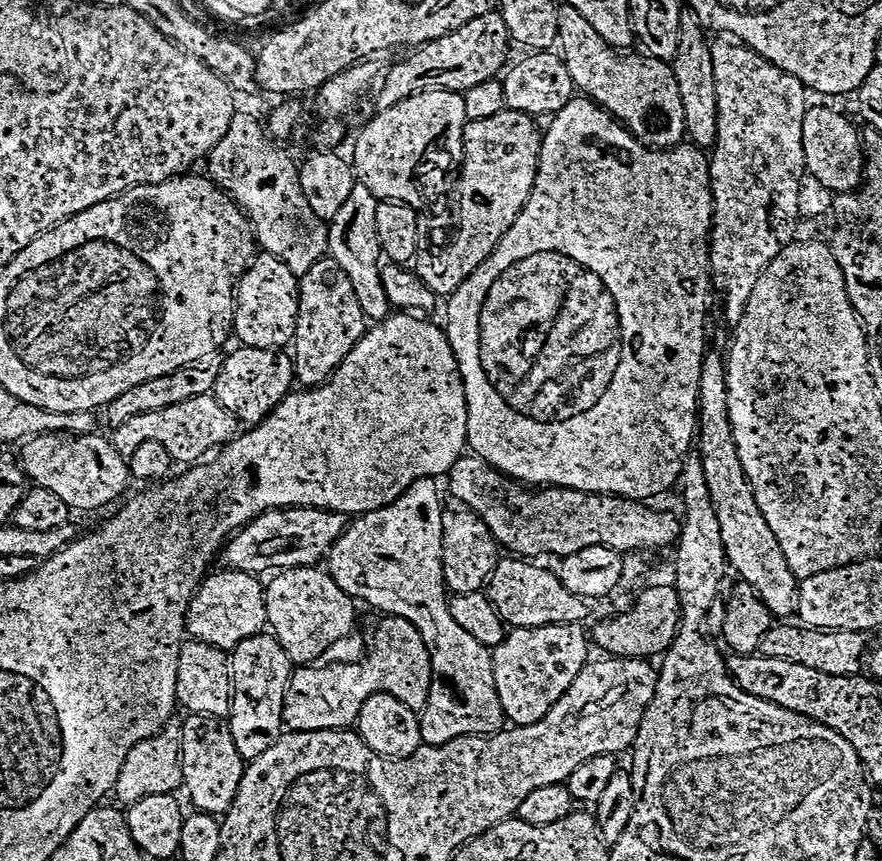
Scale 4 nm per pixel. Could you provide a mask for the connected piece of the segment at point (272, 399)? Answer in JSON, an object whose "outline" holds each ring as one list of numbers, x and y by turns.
{"outline":[[236,346,224,360,216,374,214,395,226,410,230,410,237,421,255,426,265,420,276,409,285,396,293,391,296,380,296,365,287,351,275,348,249,348]]}

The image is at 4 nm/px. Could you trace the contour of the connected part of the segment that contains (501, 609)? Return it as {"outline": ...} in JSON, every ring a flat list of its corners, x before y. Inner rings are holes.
{"outline":[[508,554,497,559,496,569,488,579,486,595,501,620,512,628,537,628,548,623,576,623,587,621,589,597,579,596,562,584,559,575,528,558]]}

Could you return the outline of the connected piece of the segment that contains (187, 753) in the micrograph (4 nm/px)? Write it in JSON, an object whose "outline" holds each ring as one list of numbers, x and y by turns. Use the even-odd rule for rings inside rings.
{"outline":[[192,714,187,717,189,720,184,724,184,736,182,735,182,756,186,761,186,789,196,799,195,807,201,812,213,814,227,813,232,807,234,798,238,794,239,780,244,777,246,761,240,756,238,746,232,737,232,731,228,729,223,719,215,716,201,716]]}

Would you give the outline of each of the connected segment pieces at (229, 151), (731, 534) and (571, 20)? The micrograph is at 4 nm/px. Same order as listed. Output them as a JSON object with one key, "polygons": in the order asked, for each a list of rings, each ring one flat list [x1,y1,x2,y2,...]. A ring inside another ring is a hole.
{"polygons":[[[237,114,206,157,207,175,239,204,254,229,259,247,286,262,292,272,302,274,314,262,325,259,328,230,302,194,297,161,292,161,287,150,275,143,279,144,261,121,259,124,252,116]],[[701,399,698,409,698,454,704,461,708,489,722,530,722,544,729,565,734,572,736,568,742,579,749,580,756,587,753,588,755,593,771,610,773,617,788,618,798,608,798,581,792,573,792,565,784,557,779,538,758,506,752,484,738,458,736,439,732,437,729,405,721,400]],[[567,2,561,3,559,10,558,44,564,47,562,59,570,70,573,85,579,91,581,88,584,91,581,93,587,99,596,101,616,117,640,143,650,148,677,147,685,139,688,123,671,63,639,51,621,50,615,44,606,43,602,34,598,34,598,30,586,22,583,14]]]}

